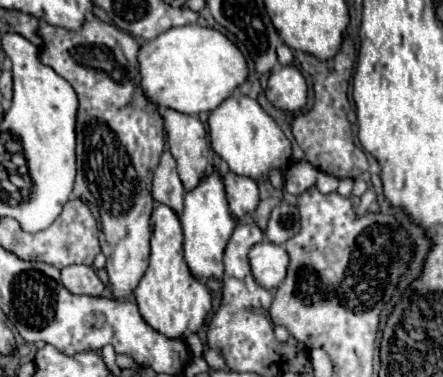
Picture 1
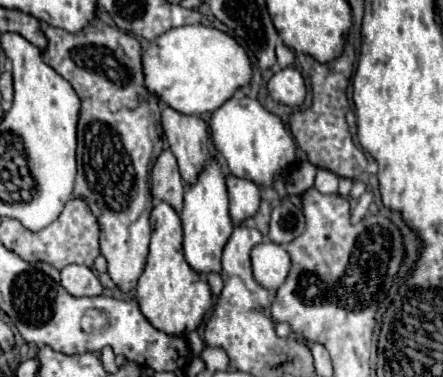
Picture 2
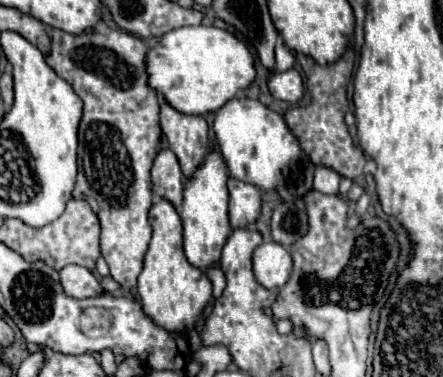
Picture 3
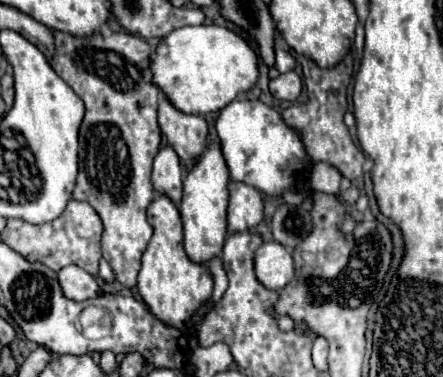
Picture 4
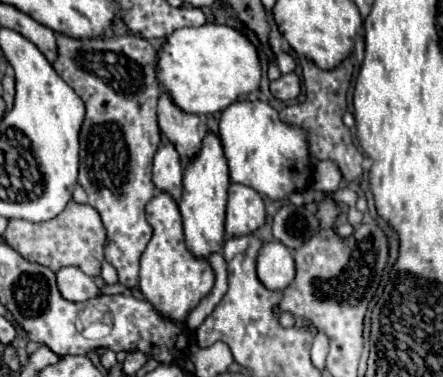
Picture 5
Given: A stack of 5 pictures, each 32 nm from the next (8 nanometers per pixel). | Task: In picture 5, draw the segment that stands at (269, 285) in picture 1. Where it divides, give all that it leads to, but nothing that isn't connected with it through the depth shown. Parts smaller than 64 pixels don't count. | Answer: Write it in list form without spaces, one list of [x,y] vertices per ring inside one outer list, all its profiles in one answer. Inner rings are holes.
[[[278,240],[268,242],[258,252],[258,278],[268,290],[284,290],[294,280],[294,256]]]

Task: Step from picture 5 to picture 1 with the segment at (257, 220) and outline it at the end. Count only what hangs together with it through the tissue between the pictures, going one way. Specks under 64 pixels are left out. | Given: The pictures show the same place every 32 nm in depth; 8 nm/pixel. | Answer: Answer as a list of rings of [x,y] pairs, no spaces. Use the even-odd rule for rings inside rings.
[[[226,172],[224,184],[226,184],[230,212],[236,220],[240,220],[246,214],[252,214],[256,210],[260,198],[258,198],[258,184],[252,178],[236,176],[234,172]]]

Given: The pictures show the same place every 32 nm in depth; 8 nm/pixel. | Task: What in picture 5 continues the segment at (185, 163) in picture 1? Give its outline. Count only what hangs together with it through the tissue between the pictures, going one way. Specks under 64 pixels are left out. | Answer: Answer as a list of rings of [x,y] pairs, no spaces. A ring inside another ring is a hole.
[[[162,90],[158,102],[158,122],[160,130],[176,146],[182,160],[192,158],[198,152],[200,142],[208,130],[200,116],[188,114],[182,108],[178,108],[166,90]]]

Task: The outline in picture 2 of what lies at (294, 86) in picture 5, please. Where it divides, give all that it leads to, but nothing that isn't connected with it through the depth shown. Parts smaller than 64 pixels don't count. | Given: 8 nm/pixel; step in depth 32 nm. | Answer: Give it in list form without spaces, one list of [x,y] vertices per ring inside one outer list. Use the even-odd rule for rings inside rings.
[[[284,68],[276,70],[274,76],[268,80],[268,94],[282,104],[288,106],[300,106],[306,96],[304,78],[296,68]]]

